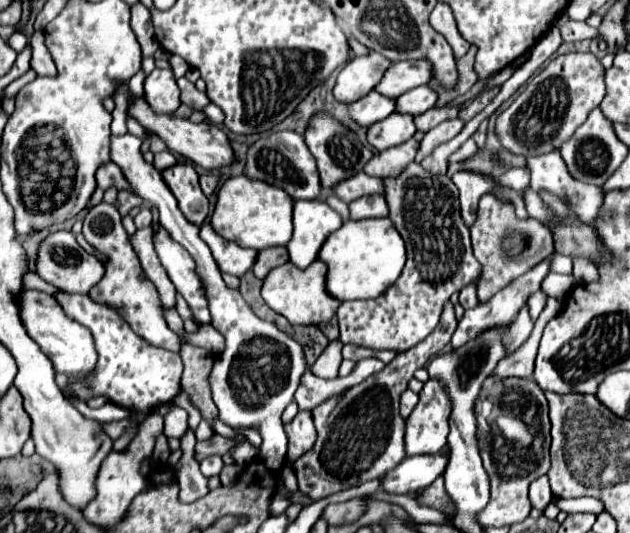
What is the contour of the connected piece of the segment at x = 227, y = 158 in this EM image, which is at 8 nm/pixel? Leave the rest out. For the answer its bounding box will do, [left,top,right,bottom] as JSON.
[127,92,233,170]

